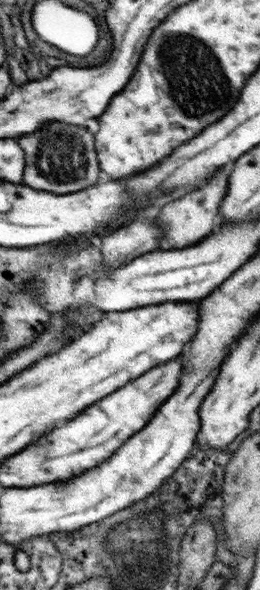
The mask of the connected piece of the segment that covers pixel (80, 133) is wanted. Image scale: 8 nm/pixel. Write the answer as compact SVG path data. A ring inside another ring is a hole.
M52 122L16 139L25 151L27 167L24 172L24 184L30 188L52 193L72 193L84 191L85 188L96 184L100 176L96 160L97 150L94 150L94 136L86 127Z

